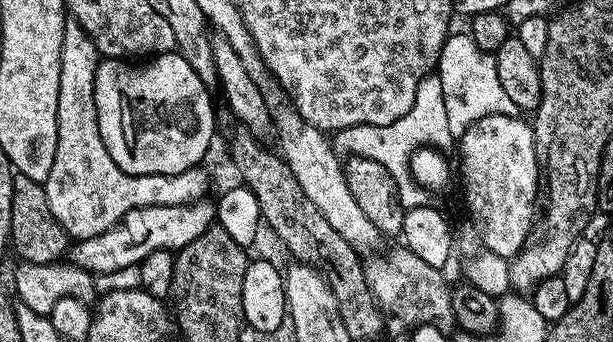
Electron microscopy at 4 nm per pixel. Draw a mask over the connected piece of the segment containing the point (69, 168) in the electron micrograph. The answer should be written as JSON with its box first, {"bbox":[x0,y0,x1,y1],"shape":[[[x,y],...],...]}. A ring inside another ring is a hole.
{"bbox":[43,19,208,239],"shape":[[[74,19],[68,20],[63,27],[61,43],[61,83],[57,91],[57,155],[53,159],[53,171],[49,171],[49,179],[43,190],[49,203],[49,211],[53,211],[53,219],[61,223],[68,238],[82,239],[104,233],[123,220],[124,215],[134,209],[144,209],[150,205],[174,203],[189,205],[192,201],[201,201],[208,196],[207,173],[203,167],[186,169],[174,177],[173,175],[137,175],[121,171],[117,163],[109,155],[105,143],[101,139],[101,131],[97,127],[97,107],[93,87],[101,54],[89,35]]]}

